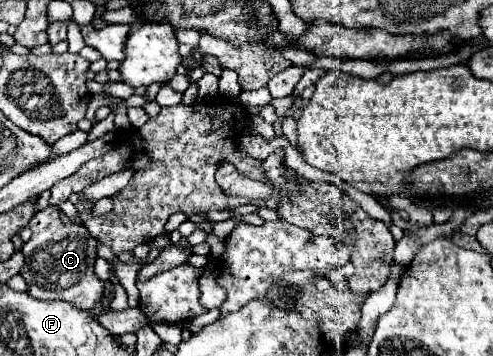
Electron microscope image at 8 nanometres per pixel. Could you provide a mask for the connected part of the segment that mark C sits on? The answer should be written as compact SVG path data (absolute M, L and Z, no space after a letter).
M51 205L31 217L29 229L33 235L21 249L25 255L21 275L29 285L27 293L43 301L61 299L77 305L79 309L93 309L103 297L103 281L93 273L93 263L97 259L97 239L89 235L85 225L69 221L59 207Z

